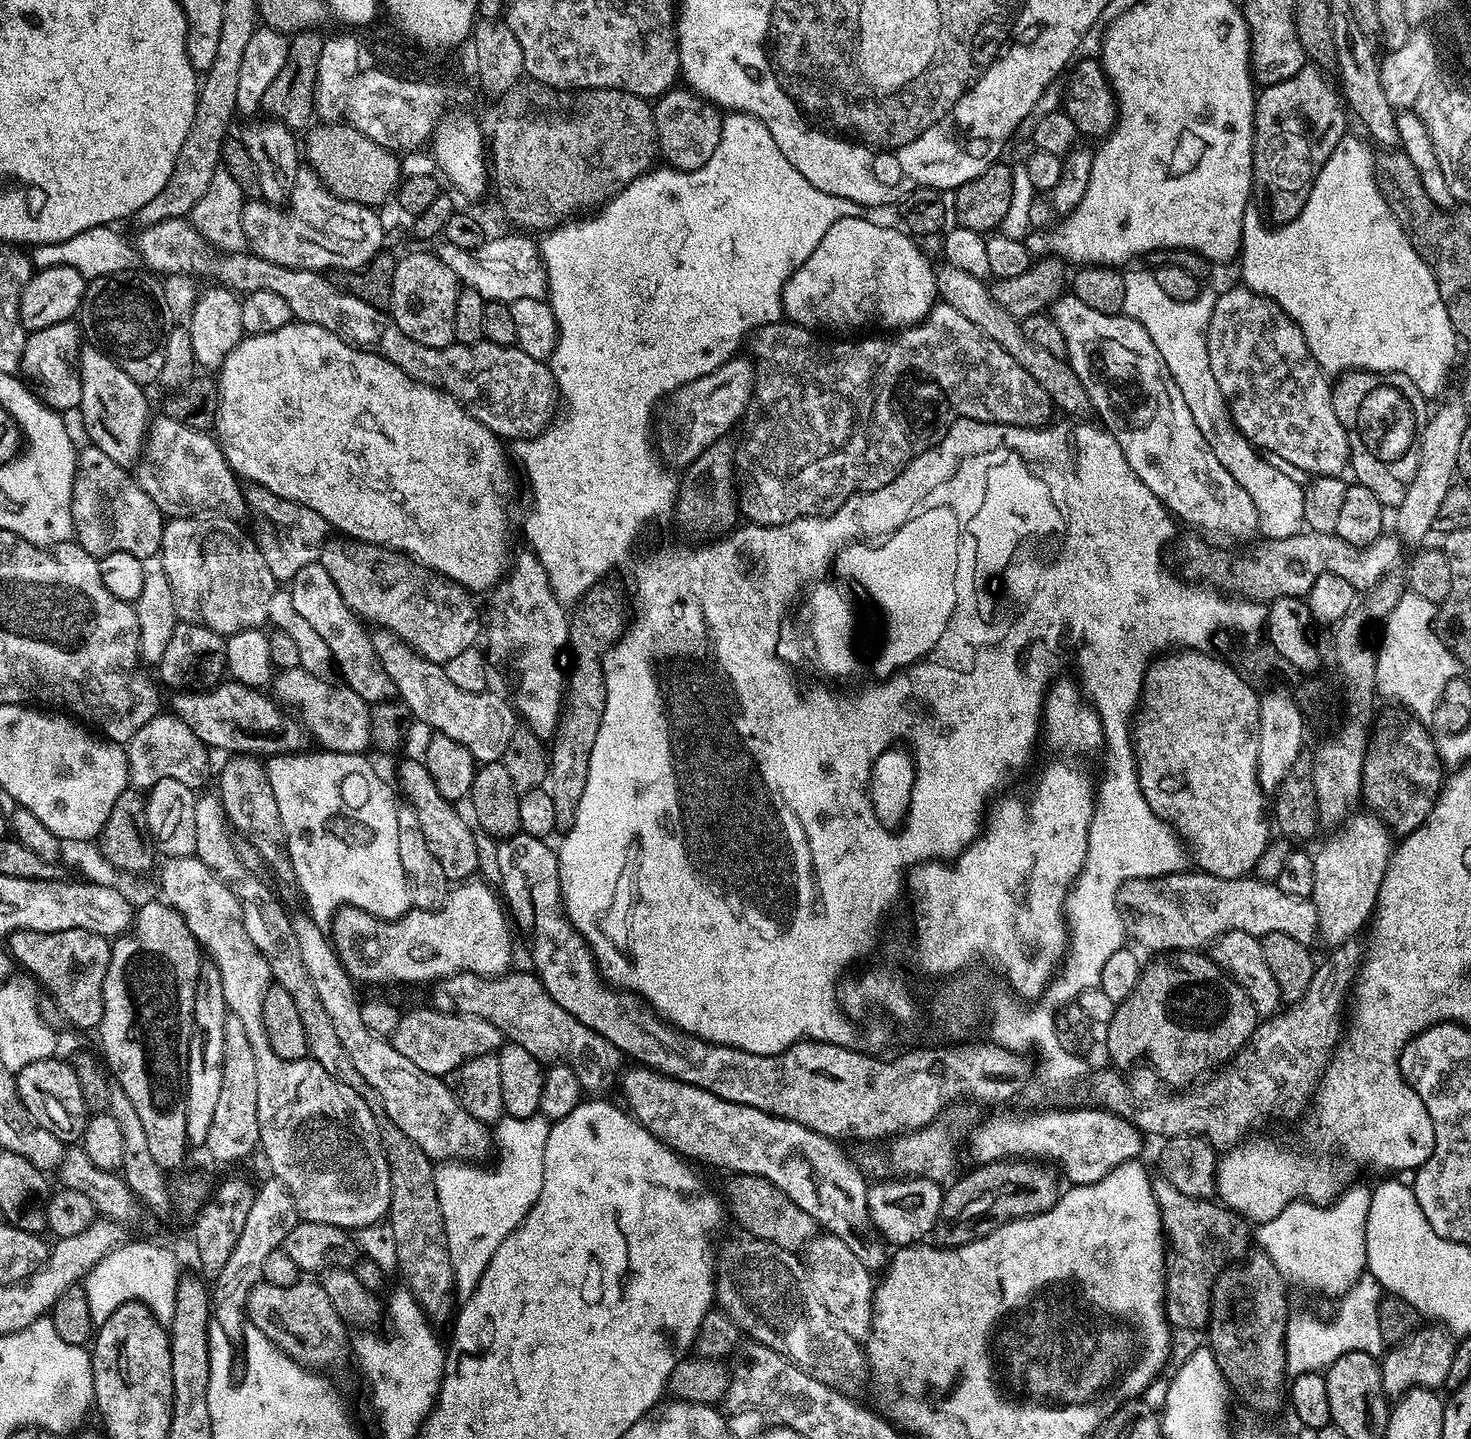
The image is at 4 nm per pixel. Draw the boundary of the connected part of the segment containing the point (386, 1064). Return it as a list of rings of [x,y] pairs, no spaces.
[[[296,916],[290,923],[290,932],[304,971],[330,1016],[345,1056],[350,1058],[365,1085],[378,1094],[383,1115],[388,1116],[413,1146],[433,1162],[480,1162],[488,1152],[488,1144],[490,1148],[489,1129],[460,1105],[454,1098],[453,1089],[449,1085],[447,1088],[439,1075],[414,1066],[414,1062],[387,1039],[374,1034],[373,1029],[363,1024],[356,1000],[357,985],[341,966],[325,929],[323,932],[308,916]]]

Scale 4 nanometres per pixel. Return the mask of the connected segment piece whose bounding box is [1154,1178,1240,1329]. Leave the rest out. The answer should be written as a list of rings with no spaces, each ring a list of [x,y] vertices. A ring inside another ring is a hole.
[[[1163,1178],[1155,1181],[1154,1191],[1160,1207],[1160,1222],[1170,1245],[1164,1282],[1164,1307],[1168,1323],[1173,1329],[1203,1329],[1208,1322],[1208,1312],[1212,1309],[1212,1288],[1216,1285],[1220,1269],[1226,1264],[1224,1244],[1220,1240],[1236,1240],[1240,1232],[1235,1222],[1224,1213],[1225,1205],[1215,1199],[1182,1194]]]

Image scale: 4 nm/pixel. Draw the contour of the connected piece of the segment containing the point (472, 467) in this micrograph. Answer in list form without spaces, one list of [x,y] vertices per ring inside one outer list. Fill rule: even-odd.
[[[293,322],[282,326],[276,332],[257,332],[241,339],[236,348],[218,369],[218,399],[214,436],[224,451],[224,461],[237,477],[252,480],[253,485],[265,488],[275,496],[298,502],[318,514],[333,529],[345,537],[365,544],[383,544],[405,552],[413,560],[424,564],[434,573],[448,576],[455,584],[480,592],[490,584],[495,585],[505,575],[504,559],[508,556],[508,512],[504,509],[504,487],[508,484],[508,468],[504,465],[504,448],[501,437],[482,426],[468,413],[464,405],[449,396],[447,392],[433,388],[422,380],[410,378],[394,362],[376,352],[365,352],[354,348],[342,338],[322,326]]]

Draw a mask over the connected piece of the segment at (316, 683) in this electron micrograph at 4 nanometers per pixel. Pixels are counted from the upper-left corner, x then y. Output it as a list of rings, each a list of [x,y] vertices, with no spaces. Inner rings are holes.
[[[296,667],[281,671],[274,680],[276,682],[275,699],[285,709],[297,708],[304,728],[317,740],[321,749],[329,752],[363,753],[370,740],[370,708],[354,690],[347,686],[339,686],[333,682],[322,682],[308,673],[306,669]]]

